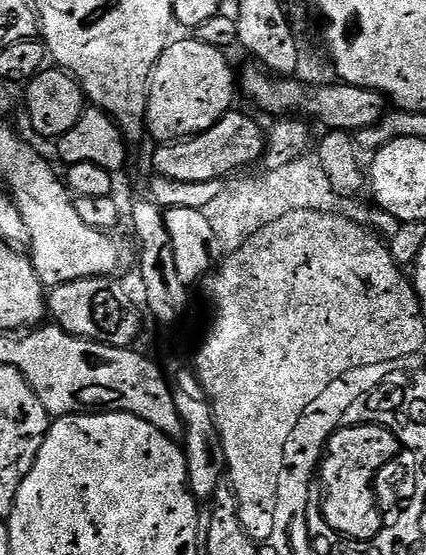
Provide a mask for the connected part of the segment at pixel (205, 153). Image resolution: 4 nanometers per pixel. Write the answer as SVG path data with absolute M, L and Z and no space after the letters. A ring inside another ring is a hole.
M230 112L227 114L224 114L224 116L221 117L221 119L213 125L213 127L209 130L203 131L201 134L194 134L192 138L187 138L184 140L178 140L175 142L170 142L168 144L161 144L158 145L156 148L157 151L153 154L153 166L158 175L163 178L170 178L171 180L175 180L176 182L186 182L187 184L199 184L200 182L215 182L218 180L225 180L228 179L230 176L228 174L233 174L236 172L236 170L241 170L244 168L244 166L249 166L252 164L252 162L260 163L262 161L264 152L265 152L265 144L267 141L267 134L266 131L263 129L261 130L261 126L259 123L256 122L253 118L248 118L245 114L236 114L236 112Z

